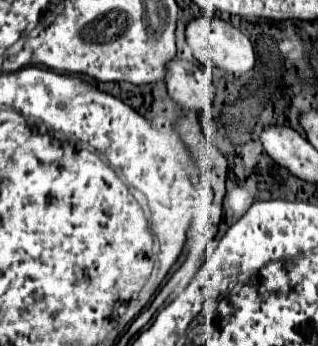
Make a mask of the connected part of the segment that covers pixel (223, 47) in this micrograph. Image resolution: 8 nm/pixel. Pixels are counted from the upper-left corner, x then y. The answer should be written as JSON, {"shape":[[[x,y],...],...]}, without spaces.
{"shape":[[[200,16],[188,22],[186,26],[186,42],[192,48],[192,54],[202,62],[214,62],[214,66],[232,72],[232,74],[244,74],[248,70],[254,68],[256,64],[256,56],[254,56],[254,48],[252,42],[234,26],[226,24],[224,20],[216,18],[216,16]]]}

